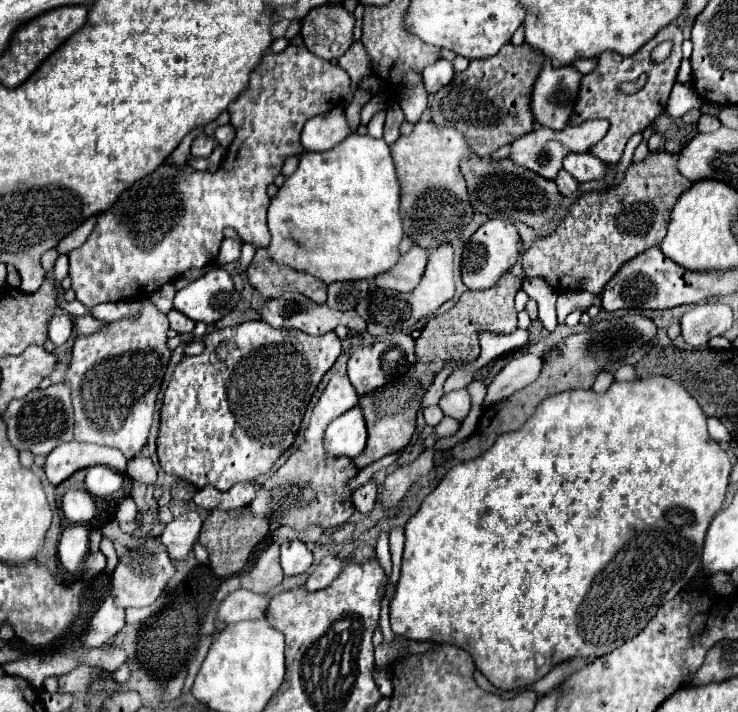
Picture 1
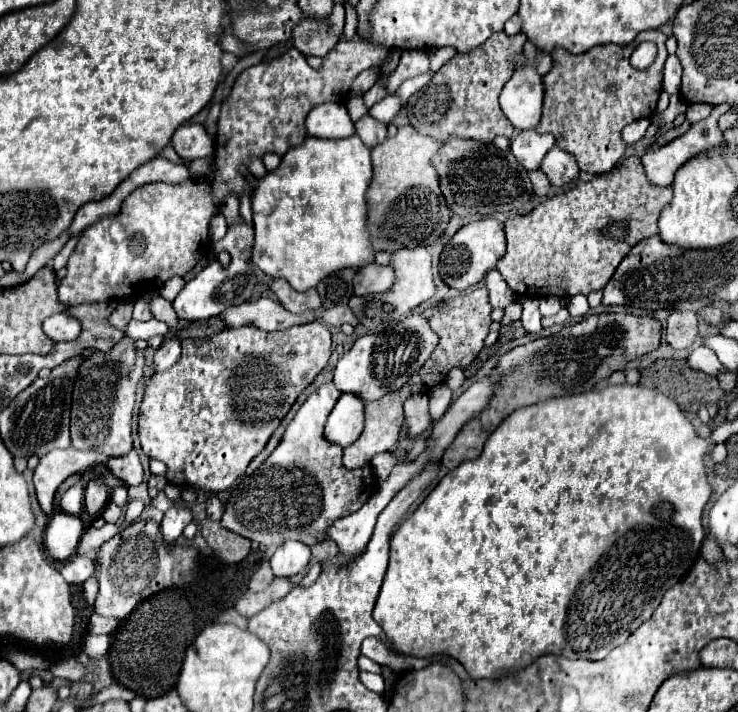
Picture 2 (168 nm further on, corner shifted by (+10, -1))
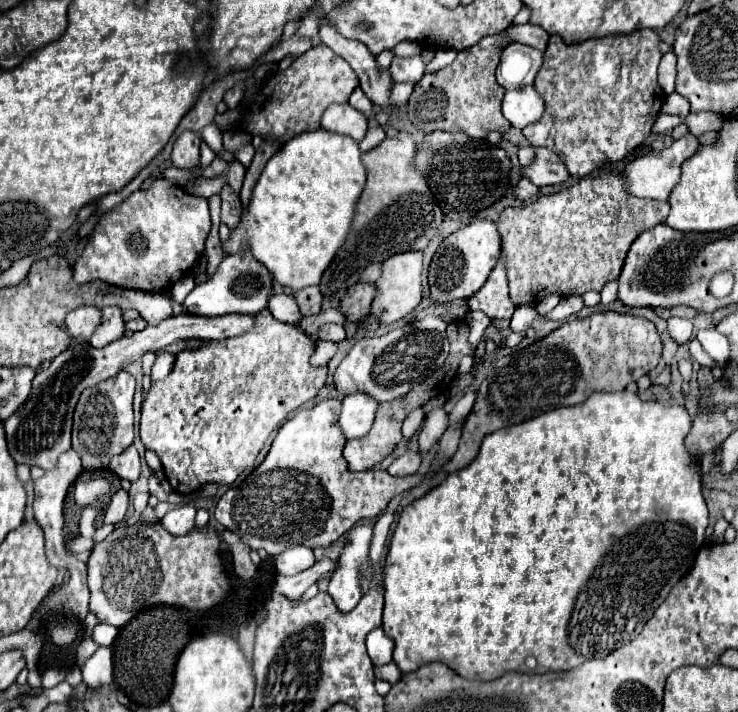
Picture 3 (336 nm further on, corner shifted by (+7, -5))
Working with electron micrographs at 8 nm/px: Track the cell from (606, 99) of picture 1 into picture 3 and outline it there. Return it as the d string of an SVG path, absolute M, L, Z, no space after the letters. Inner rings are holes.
M637 30L623 36L591 38L581 44L565 44L561 36L551 36L545 50L545 62L535 78L535 88L545 100L545 114L539 122L527 126L523 136L529 144L551 148L561 156L567 170L575 178L583 178L601 168L603 162L619 162L627 158L649 134L663 106L665 94L657 84L657 66L661 62L661 38L649 30Z

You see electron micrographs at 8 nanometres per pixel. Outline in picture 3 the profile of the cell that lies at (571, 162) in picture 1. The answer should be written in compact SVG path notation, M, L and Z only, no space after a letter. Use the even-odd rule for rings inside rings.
M537 148L537 156L531 166L521 168L535 186L561 186L569 180L569 172L563 160L549 148Z

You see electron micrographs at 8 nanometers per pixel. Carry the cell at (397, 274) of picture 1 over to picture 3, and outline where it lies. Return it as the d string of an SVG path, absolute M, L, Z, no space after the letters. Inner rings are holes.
M357 282L353 288L349 288L347 296L341 300L341 312L349 322L359 322L369 314L375 290L377 288L371 282Z

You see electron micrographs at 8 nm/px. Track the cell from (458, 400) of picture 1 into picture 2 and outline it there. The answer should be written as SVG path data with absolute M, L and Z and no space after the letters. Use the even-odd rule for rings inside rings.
M438 384L434 390L430 390L428 398L430 398L430 418L432 422L438 422L452 402L452 390L446 384Z

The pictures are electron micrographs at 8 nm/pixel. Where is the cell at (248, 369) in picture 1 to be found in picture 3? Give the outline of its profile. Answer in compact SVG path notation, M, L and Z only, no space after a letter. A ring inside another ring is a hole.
M263 310L255 316L253 332L205 342L197 350L181 350L177 354L171 374L161 382L151 384L141 406L141 442L145 448L155 450L163 462L173 492L181 494L181 486L195 492L211 482L231 486L245 468L255 464L255 458L271 432L293 410L317 396L319 388L325 384L327 366L311 366L315 346L317 342L303 334L299 326L283 324L275 320L269 310Z

